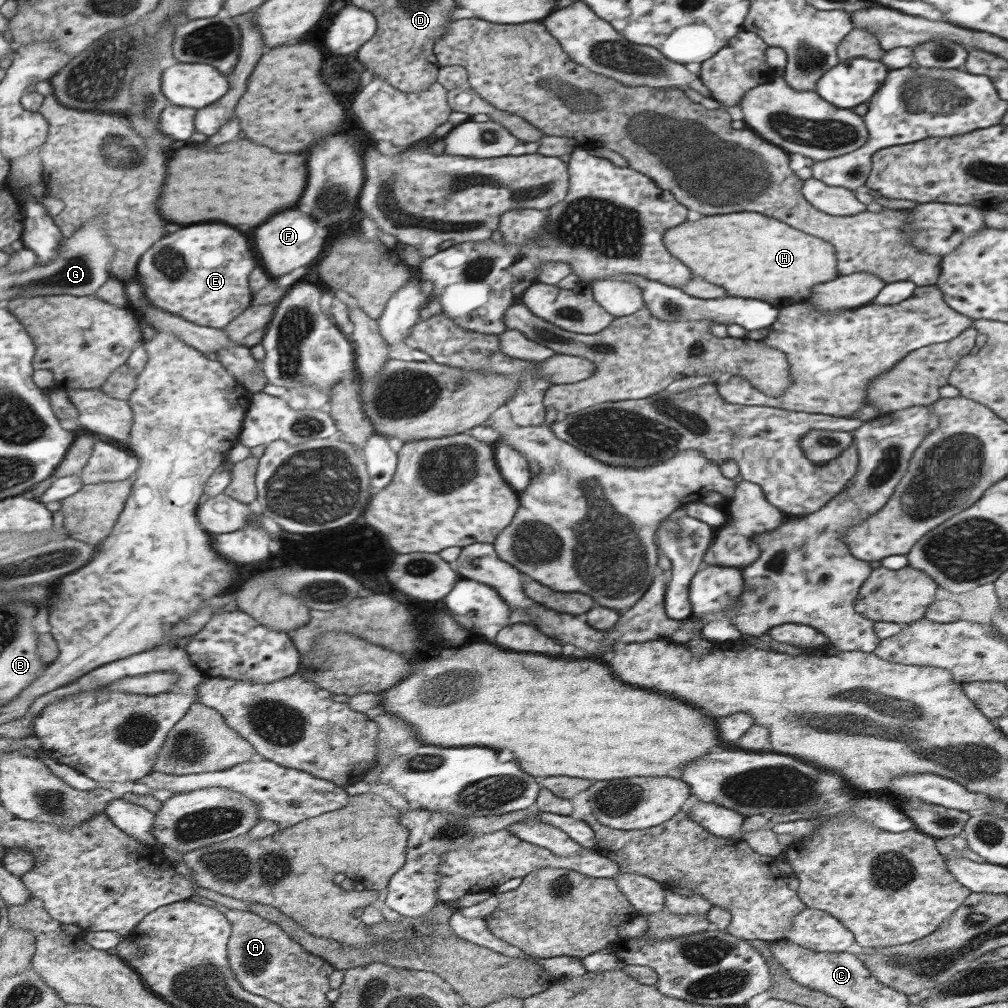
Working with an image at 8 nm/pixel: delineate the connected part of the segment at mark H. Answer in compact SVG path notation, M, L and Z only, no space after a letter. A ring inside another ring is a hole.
M753 211L703 216L667 230L663 243L669 254L693 270L693 277L721 286L727 296L761 298L775 307L787 306L807 298L811 286L835 278L835 247L767 216Z

